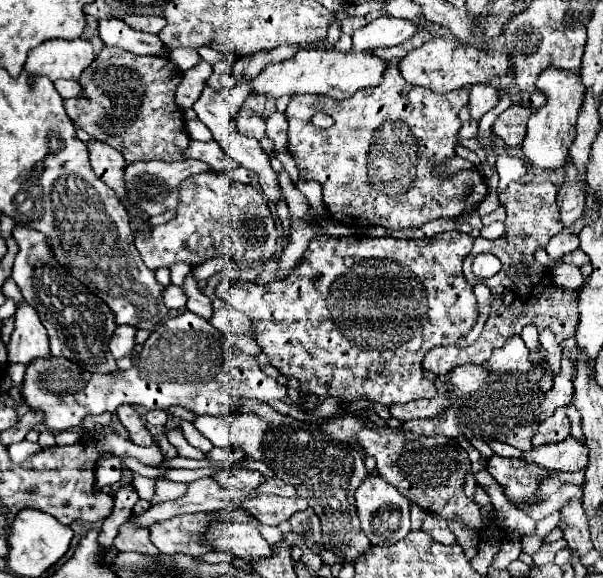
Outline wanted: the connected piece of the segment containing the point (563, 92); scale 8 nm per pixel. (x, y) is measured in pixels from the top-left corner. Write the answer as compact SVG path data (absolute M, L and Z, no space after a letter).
M552 65L540 73L540 77L536 81L536 89L546 95L546 103L542 107L538 107L538 111L530 117L528 133L522 143L522 151L532 165L542 167L542 169L556 169L556 167L562 167L568 159L568 147L576 135L576 131L574 131L576 117L582 107L586 89L582 85L580 75L576 75L572 71L556 69Z

